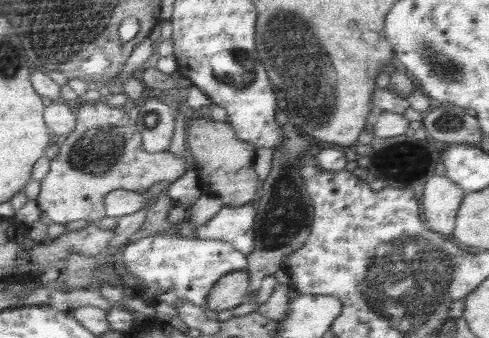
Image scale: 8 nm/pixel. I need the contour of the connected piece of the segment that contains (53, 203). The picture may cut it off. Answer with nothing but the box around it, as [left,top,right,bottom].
[36,99,188,225]

